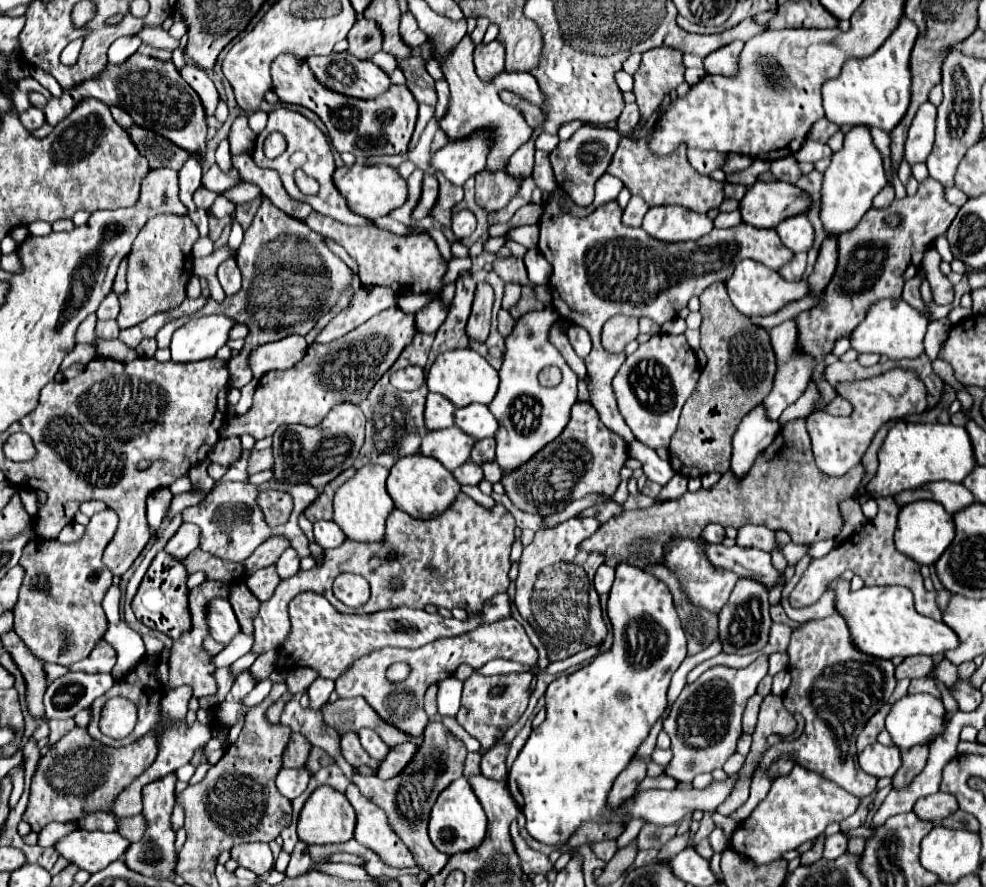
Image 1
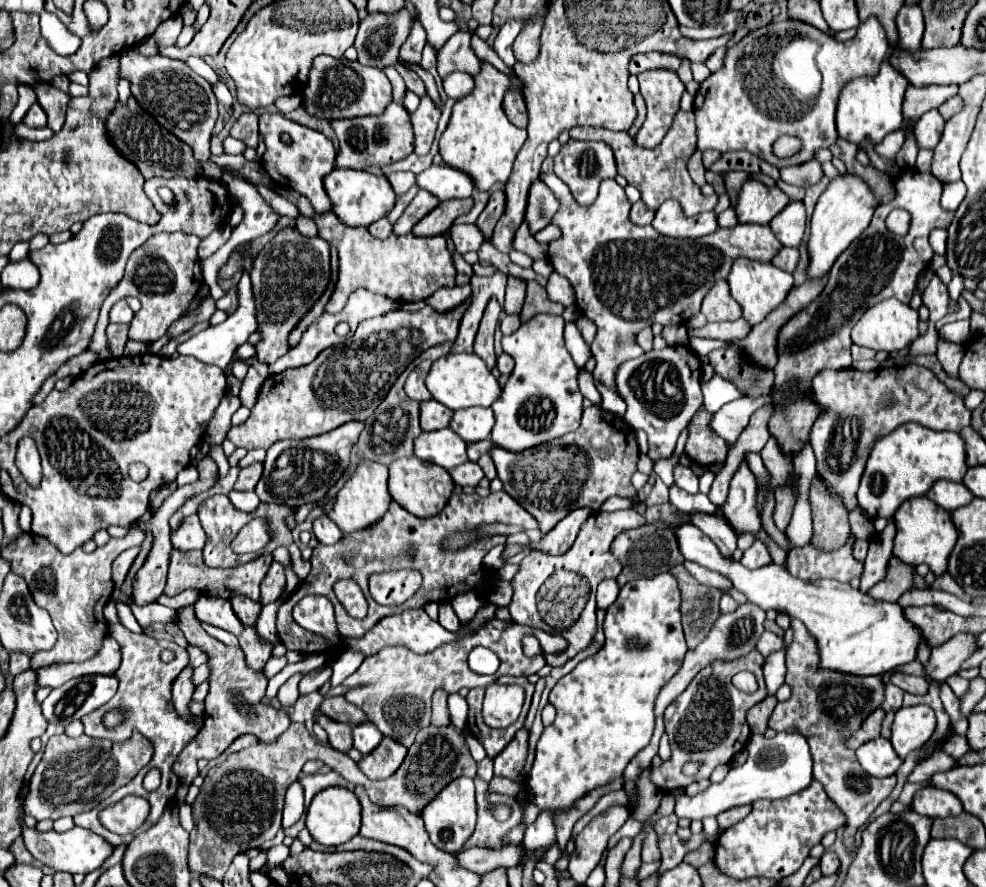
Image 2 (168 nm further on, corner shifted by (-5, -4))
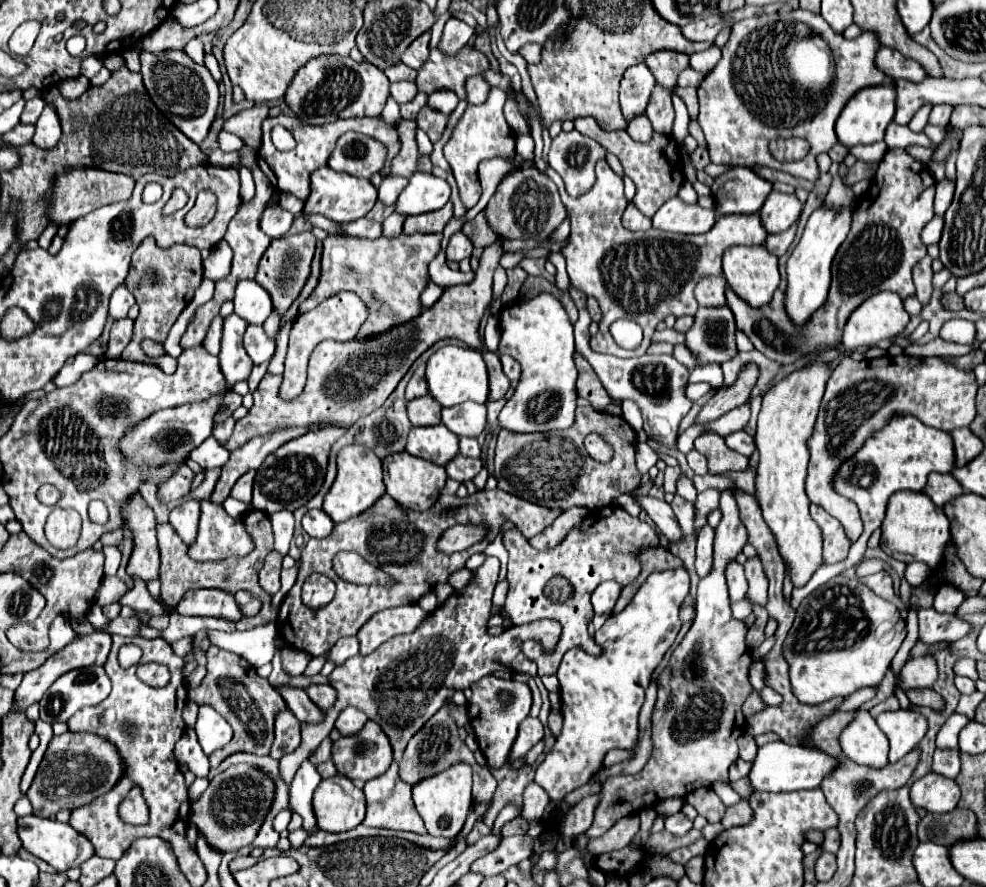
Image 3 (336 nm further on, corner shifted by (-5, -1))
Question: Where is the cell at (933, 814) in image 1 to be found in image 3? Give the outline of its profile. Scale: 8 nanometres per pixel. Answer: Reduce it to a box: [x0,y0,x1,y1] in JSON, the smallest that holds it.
[910,773,960,813]

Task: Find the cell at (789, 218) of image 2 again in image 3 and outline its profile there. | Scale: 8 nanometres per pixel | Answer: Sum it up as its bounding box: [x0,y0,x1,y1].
[760,191,802,233]

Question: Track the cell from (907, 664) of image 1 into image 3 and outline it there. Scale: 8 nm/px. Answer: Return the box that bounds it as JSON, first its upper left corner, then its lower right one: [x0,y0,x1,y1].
[906,689,942,709]

